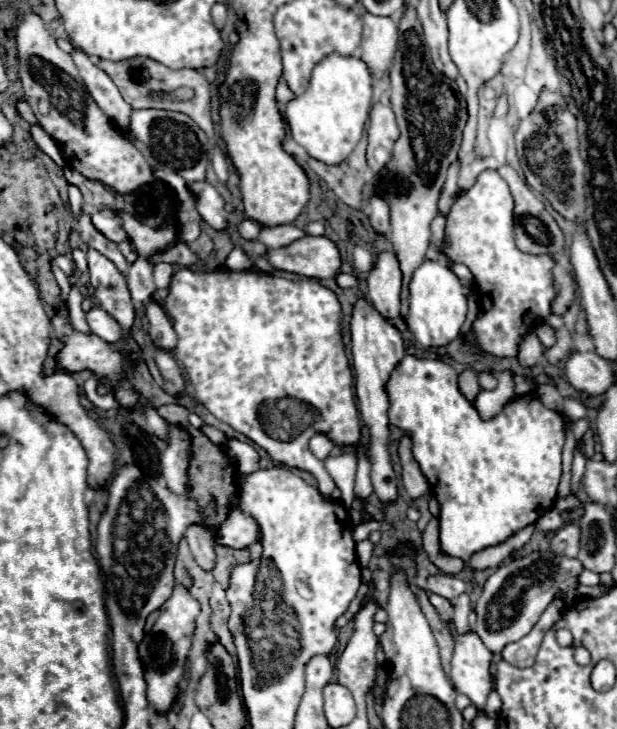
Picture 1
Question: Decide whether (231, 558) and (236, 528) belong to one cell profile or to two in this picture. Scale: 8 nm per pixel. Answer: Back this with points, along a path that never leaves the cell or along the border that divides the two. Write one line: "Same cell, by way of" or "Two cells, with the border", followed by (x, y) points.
Two cells, with the border (215, 544), (219, 546), (241, 550), (251, 546), (253, 543), (257, 542), (261, 538)

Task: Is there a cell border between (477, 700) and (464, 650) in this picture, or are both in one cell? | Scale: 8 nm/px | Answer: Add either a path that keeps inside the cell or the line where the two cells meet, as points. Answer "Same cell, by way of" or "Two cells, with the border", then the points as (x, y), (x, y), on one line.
Same cell, by way of (469, 673), (459, 665)

